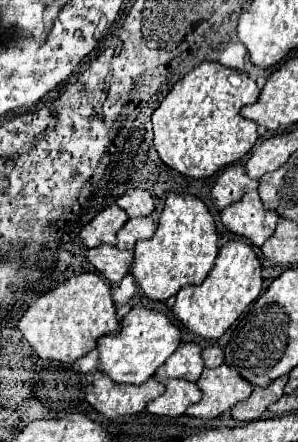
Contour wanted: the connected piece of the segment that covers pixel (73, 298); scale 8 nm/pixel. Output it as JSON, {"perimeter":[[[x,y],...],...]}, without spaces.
{"perimeter":[[[83,272],[35,300],[23,314],[17,328],[35,348],[39,358],[73,364],[81,356],[97,348],[97,340],[103,334],[117,332],[121,328],[121,322],[117,318],[115,304],[105,280],[97,272]]]}

